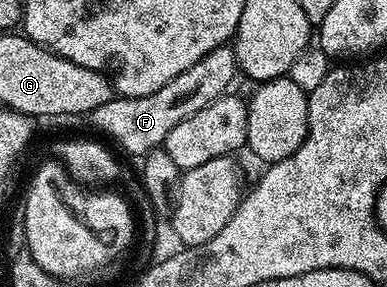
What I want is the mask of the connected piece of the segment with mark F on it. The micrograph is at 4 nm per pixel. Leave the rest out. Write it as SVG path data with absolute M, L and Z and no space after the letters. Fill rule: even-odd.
M224 45L205 53L197 65L189 65L185 73L177 73L169 85L161 85L157 93L145 97L112 97L105 105L97 105L89 116L89 122L100 131L104 140L116 143L127 155L142 157L148 155L155 147L162 147L165 137L169 137L169 129L173 125L181 125L185 117L193 117L205 105L214 99L228 94L231 82L237 76L235 53L230 46Z

